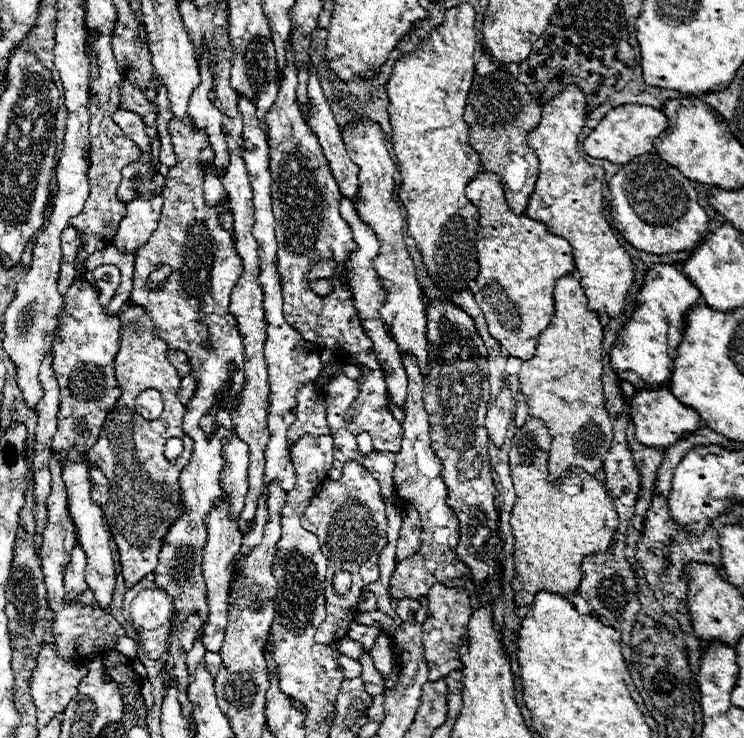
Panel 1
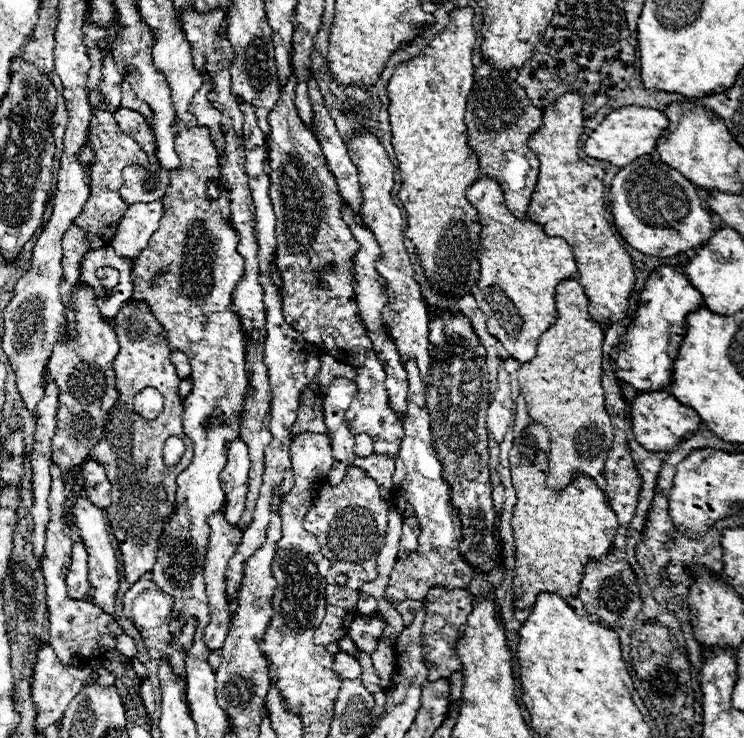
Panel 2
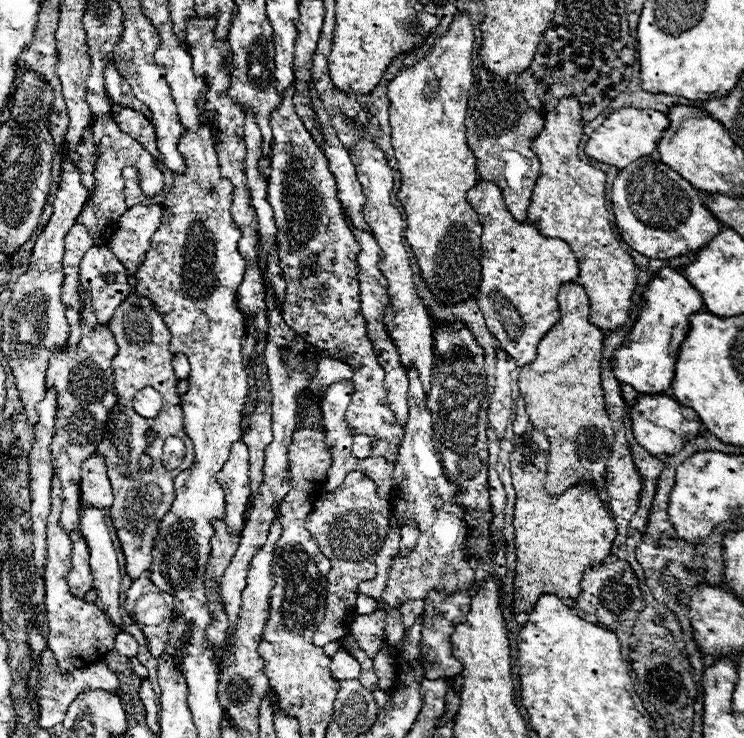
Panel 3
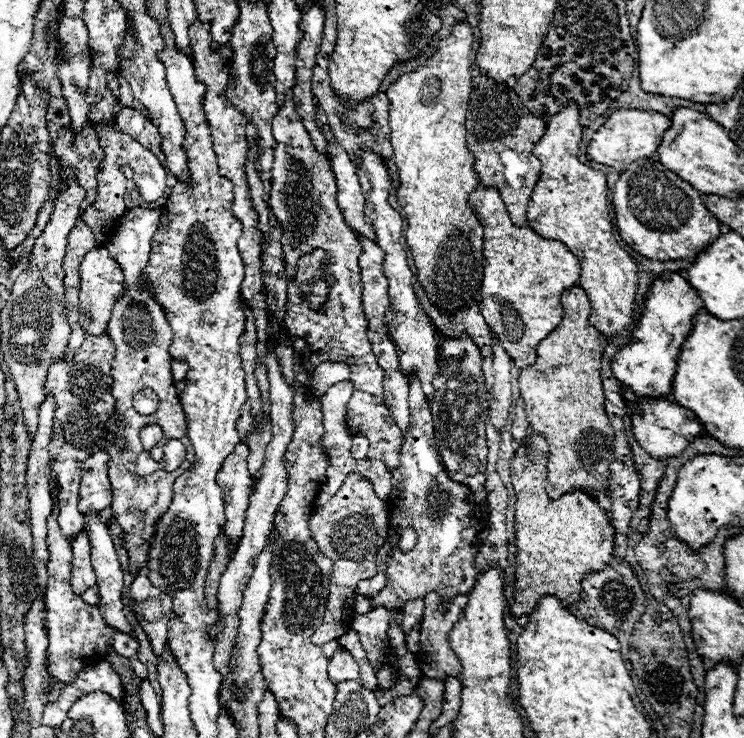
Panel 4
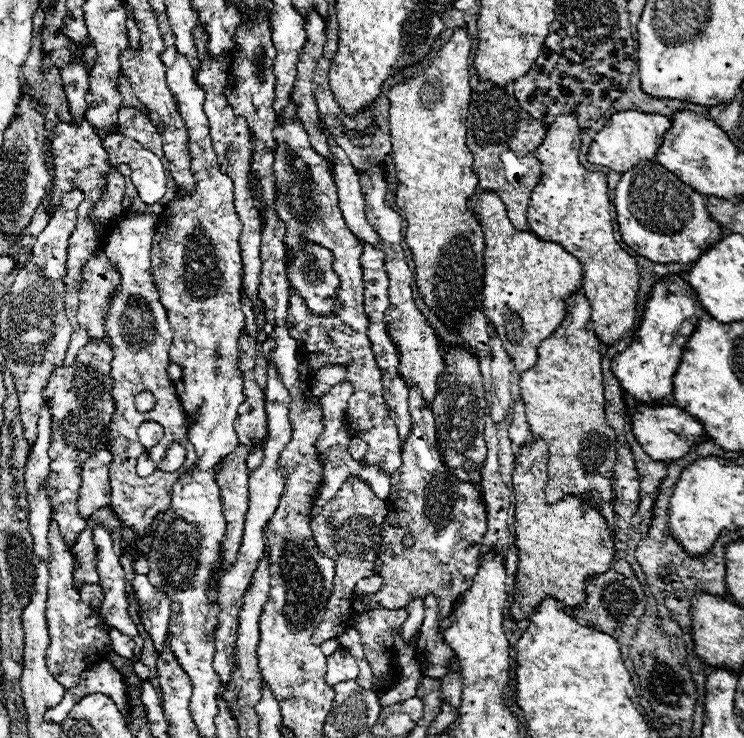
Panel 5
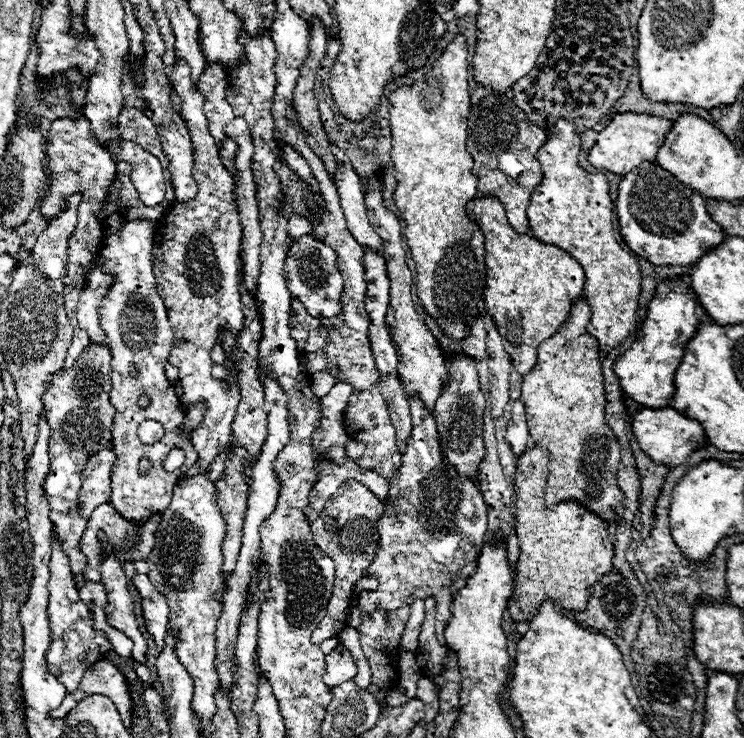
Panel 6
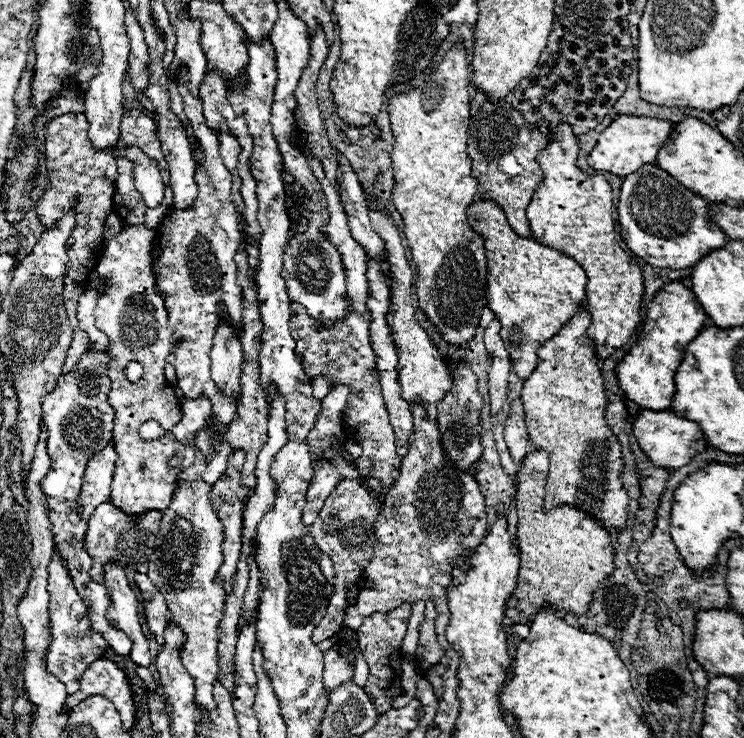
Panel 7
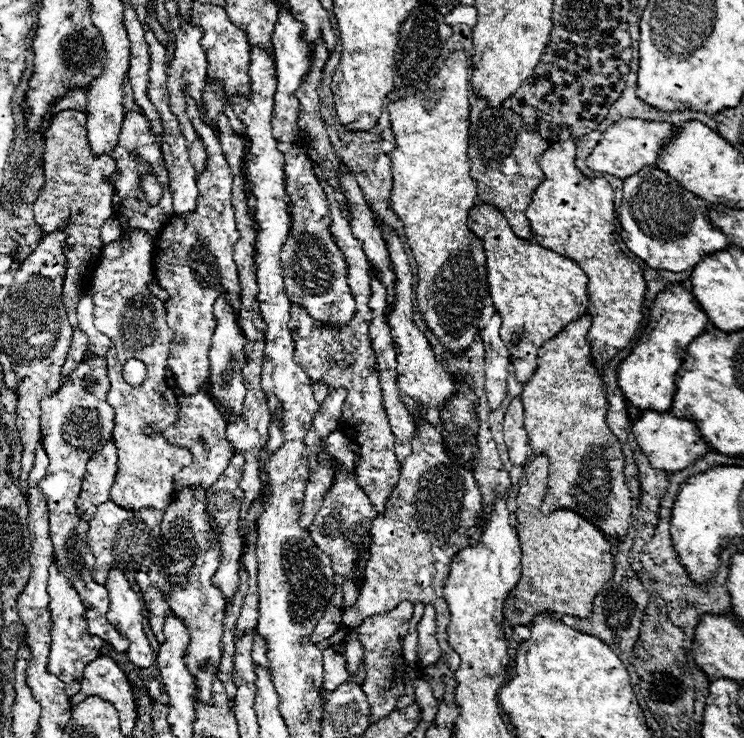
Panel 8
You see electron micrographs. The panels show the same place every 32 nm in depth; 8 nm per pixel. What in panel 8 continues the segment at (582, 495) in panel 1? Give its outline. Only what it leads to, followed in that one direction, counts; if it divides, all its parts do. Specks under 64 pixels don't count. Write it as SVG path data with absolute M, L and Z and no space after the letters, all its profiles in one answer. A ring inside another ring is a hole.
M544 454L528 458L522 468L520 488L516 494L516 530L522 548L522 576L504 606L504 618L510 626L530 624L536 614L548 610L588 618L596 590L600 590L600 586L604 586L604 582L614 574L612 544L600 528L572 510L554 510L546 516L540 512L546 478L548 458Z

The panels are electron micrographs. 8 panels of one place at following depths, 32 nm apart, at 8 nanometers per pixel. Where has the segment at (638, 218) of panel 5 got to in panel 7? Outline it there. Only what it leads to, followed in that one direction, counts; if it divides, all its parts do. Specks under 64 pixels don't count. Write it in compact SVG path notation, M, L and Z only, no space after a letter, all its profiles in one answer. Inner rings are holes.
M644 164L636 172L628 174L622 180L620 186L620 198L618 198L618 222L622 230L622 240L626 246L640 258L644 258L650 266L658 268L692 268L696 262L700 262L706 254L712 250L724 246L728 242L728 236L710 220L706 200L694 194L692 190L684 188L676 178L672 178L666 170L662 170L656 164Z

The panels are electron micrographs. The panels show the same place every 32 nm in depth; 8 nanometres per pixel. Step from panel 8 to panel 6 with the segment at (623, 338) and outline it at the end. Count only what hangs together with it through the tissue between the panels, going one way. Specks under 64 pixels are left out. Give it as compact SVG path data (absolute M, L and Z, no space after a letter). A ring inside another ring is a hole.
M558 118L548 132L546 144L536 154L542 164L542 182L532 192L526 214L530 232L540 238L540 242L564 248L570 256L576 256L584 268L584 296L592 312L588 332L598 338L600 354L606 356L612 348L624 342L636 326L642 276L636 260L614 240L614 204L608 194L606 176L590 174L580 168L578 154L580 136L576 132L576 124L568 118Z

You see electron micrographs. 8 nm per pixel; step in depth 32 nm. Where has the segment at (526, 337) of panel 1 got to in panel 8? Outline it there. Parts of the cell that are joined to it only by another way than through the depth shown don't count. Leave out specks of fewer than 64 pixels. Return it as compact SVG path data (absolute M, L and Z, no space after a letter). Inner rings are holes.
M474 204L468 210L468 226L482 240L492 308L502 318L500 336L510 352L516 380L526 384L536 370L540 346L574 318L588 312L588 278L574 260L518 238L504 214L492 204Z

